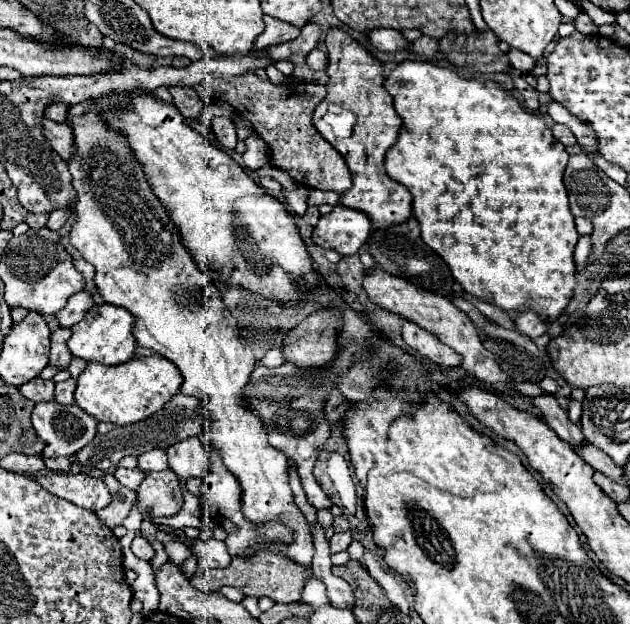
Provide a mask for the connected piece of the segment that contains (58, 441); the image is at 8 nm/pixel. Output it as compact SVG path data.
M57 401L35 403L31 423L33 423L37 435L45 441L45 449L43 449L45 457L71 457L79 449L83 449L97 433L97 429L95 429L97 421L91 415L87 415L77 405L61 405Z

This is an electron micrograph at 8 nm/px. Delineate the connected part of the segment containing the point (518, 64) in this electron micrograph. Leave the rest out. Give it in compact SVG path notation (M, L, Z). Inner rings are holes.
M511 49L507 55L509 55L509 59L511 59L513 67L515 67L515 69L519 69L519 71L531 71L531 69L535 67L535 59L531 59L529 55L521 53L519 49Z

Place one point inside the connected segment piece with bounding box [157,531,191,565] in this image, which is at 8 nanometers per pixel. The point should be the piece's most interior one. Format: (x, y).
(178, 552)

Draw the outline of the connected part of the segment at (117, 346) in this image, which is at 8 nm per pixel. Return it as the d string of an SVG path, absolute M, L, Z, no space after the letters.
M101 303L95 305L83 321L79 321L75 327L71 327L71 339L67 343L73 357L85 359L85 361L97 361L103 365L119 365L123 361L133 359L135 349L135 337L133 337L133 315L125 309Z

